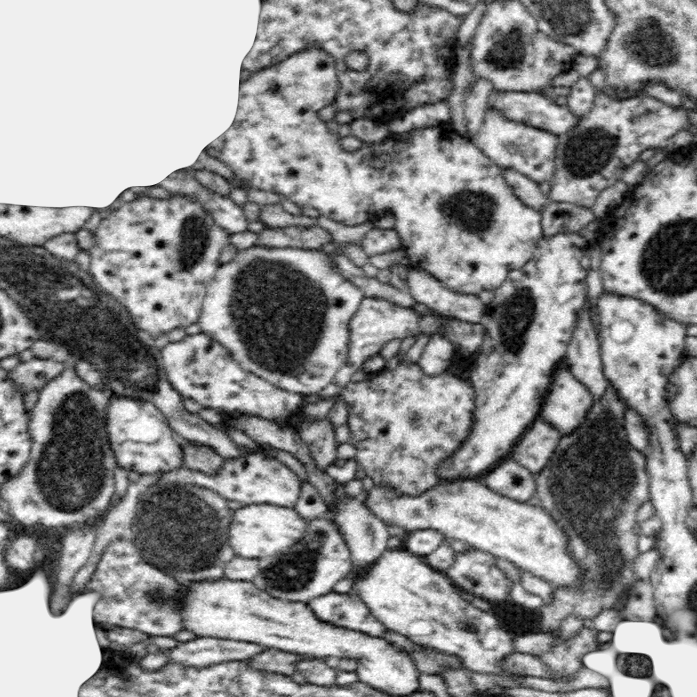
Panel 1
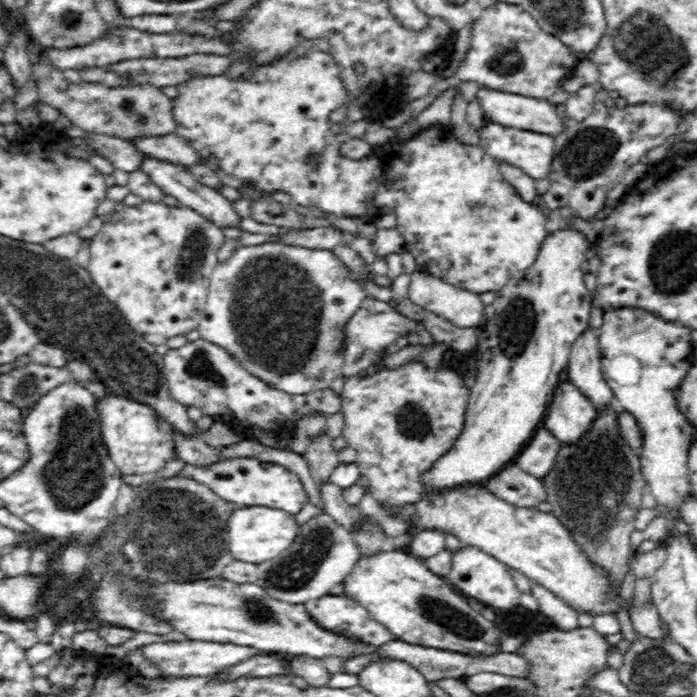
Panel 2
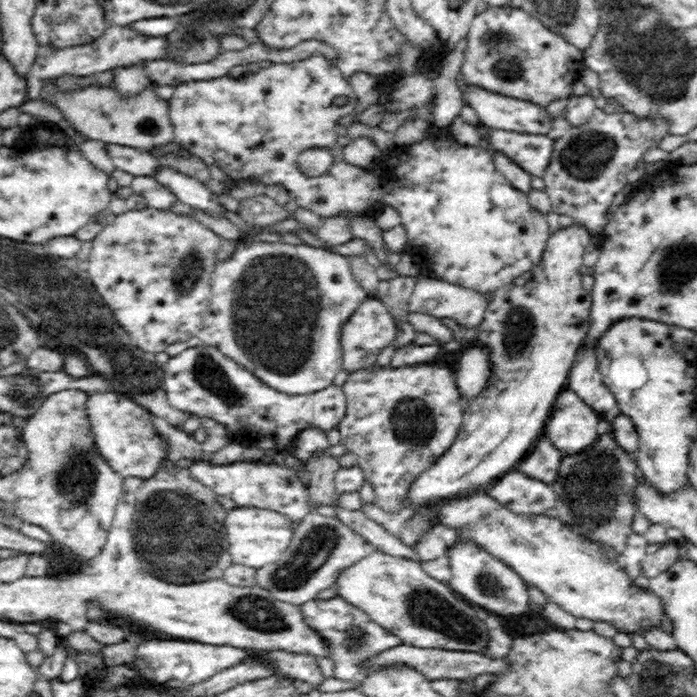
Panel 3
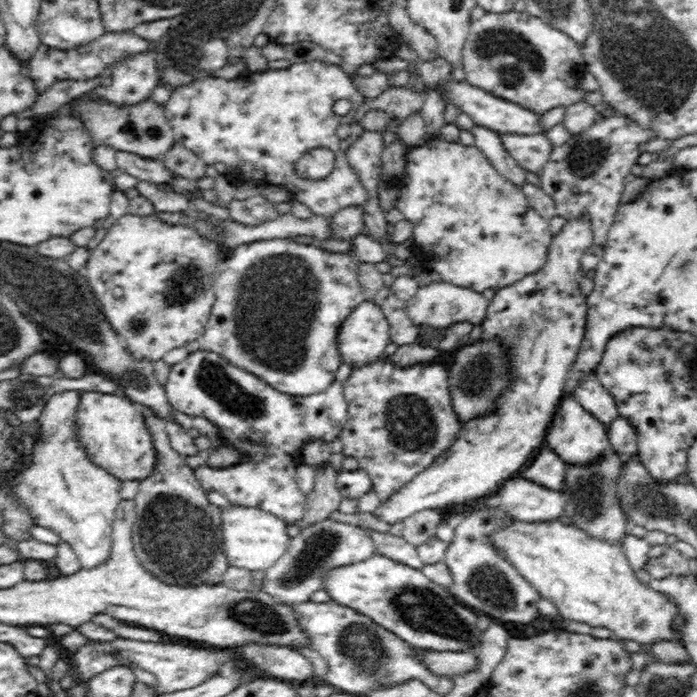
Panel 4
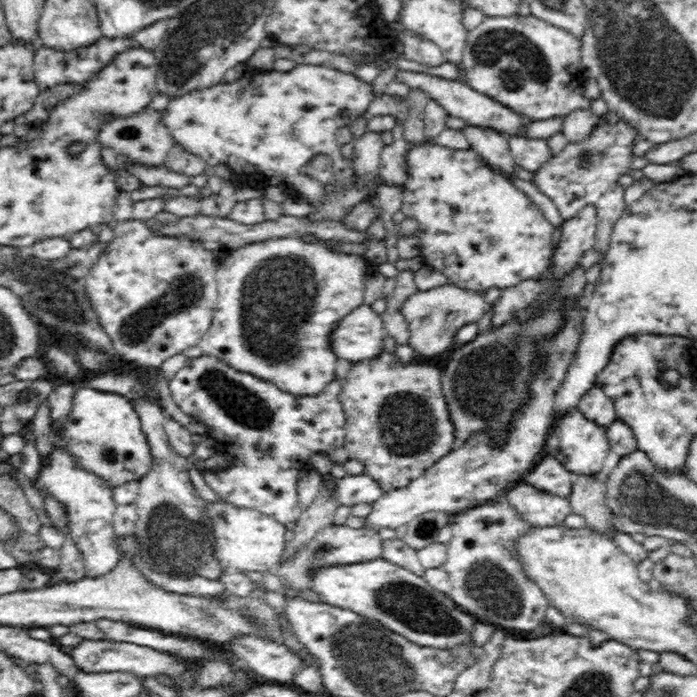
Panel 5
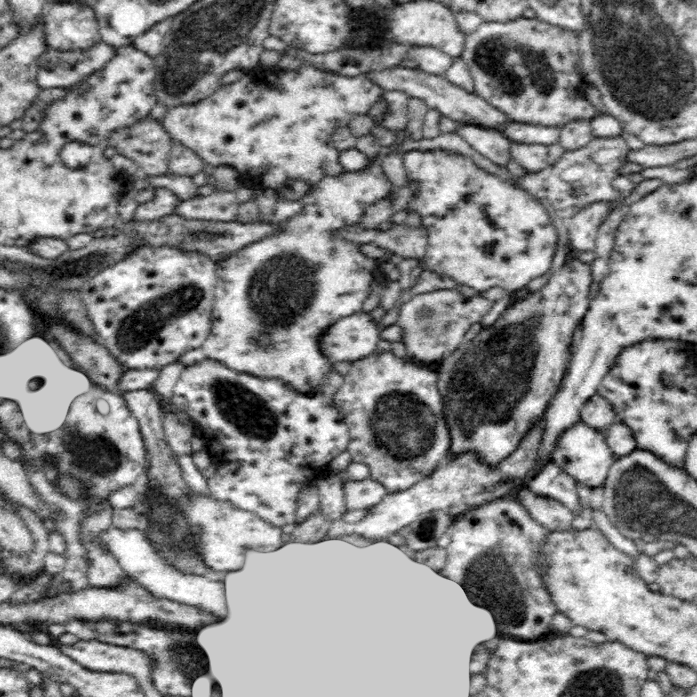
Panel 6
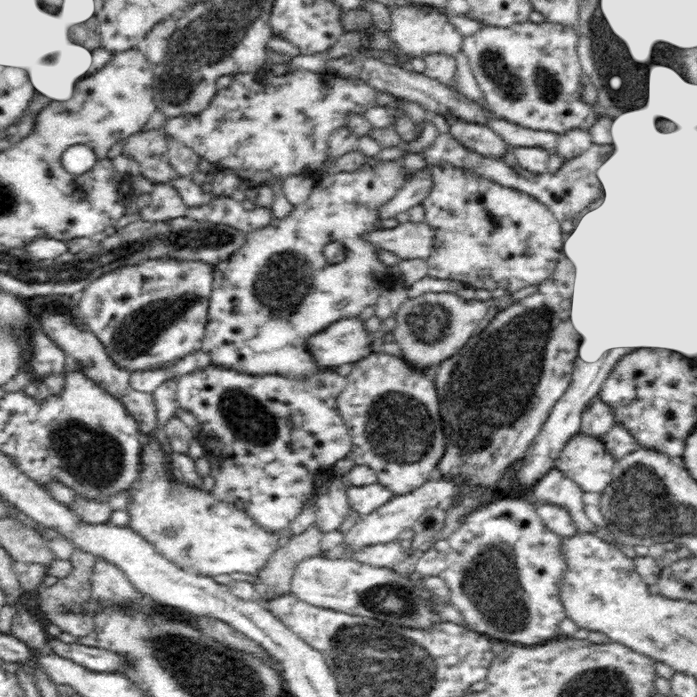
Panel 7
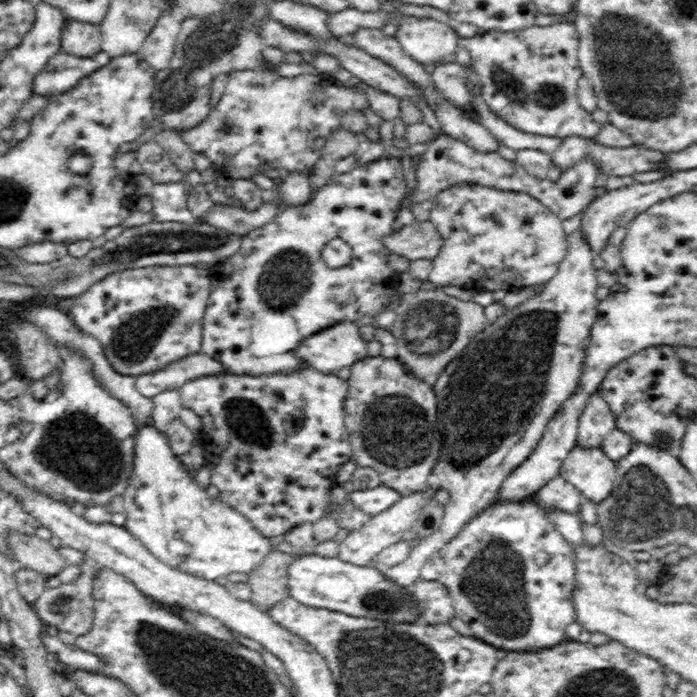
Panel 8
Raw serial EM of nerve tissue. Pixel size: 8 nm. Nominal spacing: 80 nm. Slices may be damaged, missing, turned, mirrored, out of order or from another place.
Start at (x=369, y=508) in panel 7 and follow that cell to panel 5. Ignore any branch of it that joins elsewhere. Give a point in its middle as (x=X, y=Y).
(x=352, y=489)

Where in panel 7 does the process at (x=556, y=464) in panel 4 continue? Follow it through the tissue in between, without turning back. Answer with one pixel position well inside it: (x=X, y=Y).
(x=556, y=489)

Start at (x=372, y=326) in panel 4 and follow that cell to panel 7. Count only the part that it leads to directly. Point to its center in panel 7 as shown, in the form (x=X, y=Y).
(x=347, y=342)

